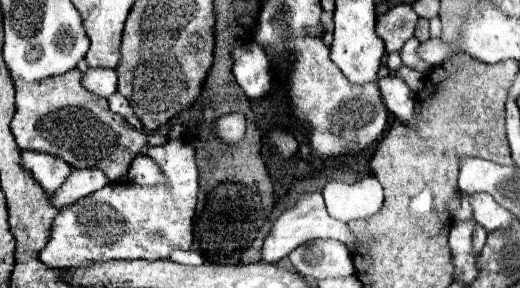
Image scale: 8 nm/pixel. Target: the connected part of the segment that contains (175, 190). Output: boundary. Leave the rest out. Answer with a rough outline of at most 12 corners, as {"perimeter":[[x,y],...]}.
{"perimeter":[[143,148],[165,182],[109,184],[59,210],[39,260],[191,248],[195,148]]}

